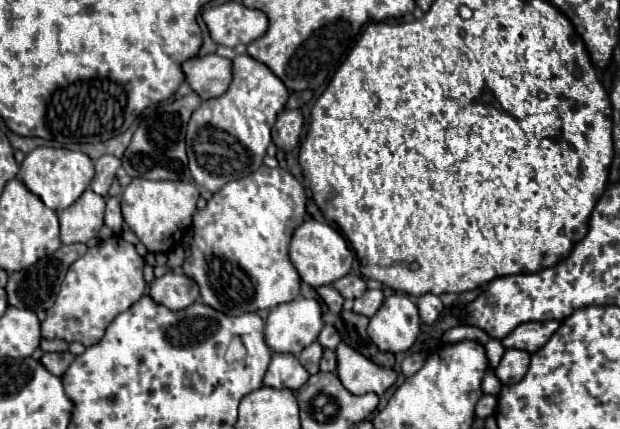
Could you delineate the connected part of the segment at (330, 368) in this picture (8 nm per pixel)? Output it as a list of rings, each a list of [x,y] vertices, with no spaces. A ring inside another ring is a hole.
[[[325,349],[325,351],[323,351],[323,359],[321,359],[321,371],[327,371],[327,373],[335,373],[335,371],[337,371],[335,351],[331,351],[331,349]]]

